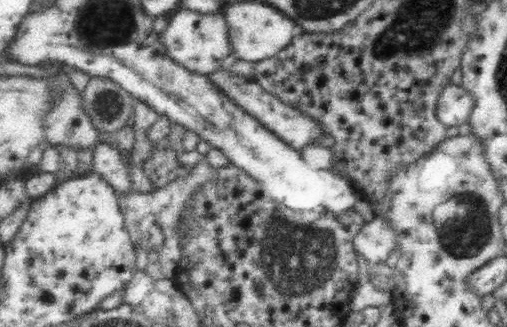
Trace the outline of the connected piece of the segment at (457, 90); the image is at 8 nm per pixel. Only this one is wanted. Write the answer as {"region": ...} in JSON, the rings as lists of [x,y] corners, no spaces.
{"region":[[[454,81],[443,85],[436,99],[435,118],[452,132],[463,130],[472,110],[471,97]]]}

